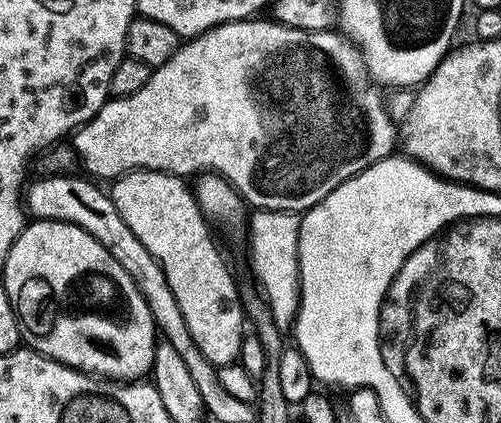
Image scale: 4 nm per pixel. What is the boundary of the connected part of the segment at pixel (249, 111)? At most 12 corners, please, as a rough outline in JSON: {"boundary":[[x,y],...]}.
{"boundary":[[254,28],[187,39],[73,133],[81,167],[250,188]]}

